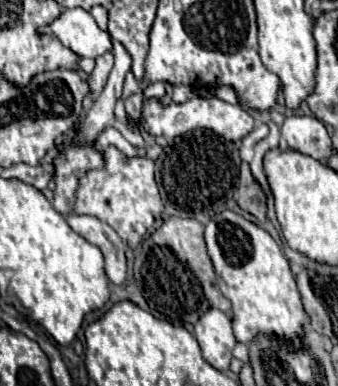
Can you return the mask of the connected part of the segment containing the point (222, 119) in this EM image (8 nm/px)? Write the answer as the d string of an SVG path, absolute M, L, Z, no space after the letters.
M194 97L182 105L168 105L168 107L162 107L158 99L150 99L144 103L144 111L142 111L142 119L144 119L144 131L148 131L150 135L158 137L158 135L164 135L164 137L176 137L176 135L182 135L190 129L198 129L198 127L204 127L204 129L210 129L222 137L226 137L226 141L242 141L252 129L254 129L254 119L252 115L242 109L240 105L230 105L218 97L210 97L210 99L202 99L202 97Z

